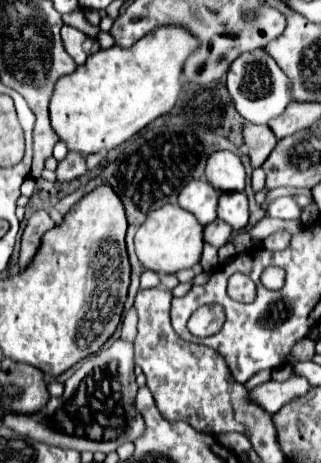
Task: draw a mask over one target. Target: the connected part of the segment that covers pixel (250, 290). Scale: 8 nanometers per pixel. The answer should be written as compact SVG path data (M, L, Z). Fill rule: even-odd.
M234 273L234 275L228 279L228 295L230 295L232 299L236 299L236 301L250 303L250 301L254 301L256 287L254 287L254 283L248 279L248 275Z

